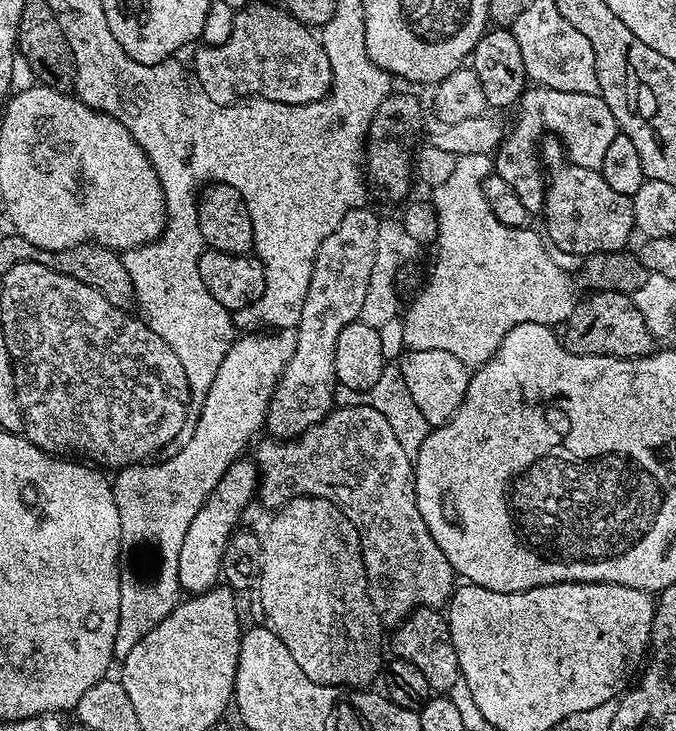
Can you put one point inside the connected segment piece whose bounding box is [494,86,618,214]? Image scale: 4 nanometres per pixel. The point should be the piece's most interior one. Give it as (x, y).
(582, 122)

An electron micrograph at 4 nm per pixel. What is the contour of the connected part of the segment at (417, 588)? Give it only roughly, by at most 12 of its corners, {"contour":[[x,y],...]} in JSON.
{"contour":[[371,403],[255,445],[258,500],[326,498],[360,532],[381,625],[454,573],[413,457]]}

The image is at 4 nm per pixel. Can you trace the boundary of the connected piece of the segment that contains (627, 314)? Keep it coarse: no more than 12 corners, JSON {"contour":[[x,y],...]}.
{"contour":[[627,292],[577,299],[562,325],[579,356],[649,356],[654,337]]}

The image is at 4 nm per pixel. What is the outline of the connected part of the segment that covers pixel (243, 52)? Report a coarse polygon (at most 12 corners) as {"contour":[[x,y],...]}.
{"contour":[[249,2],[194,79],[214,102],[309,104],[332,89],[320,37]]}

